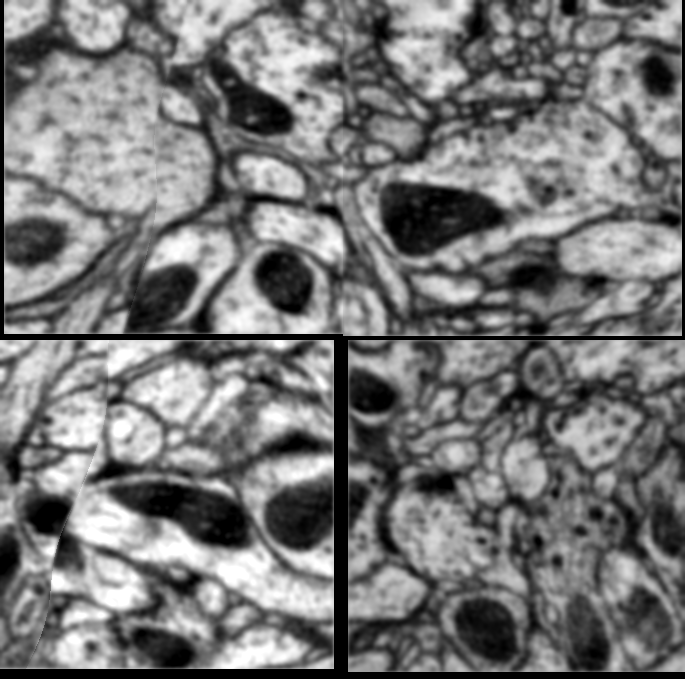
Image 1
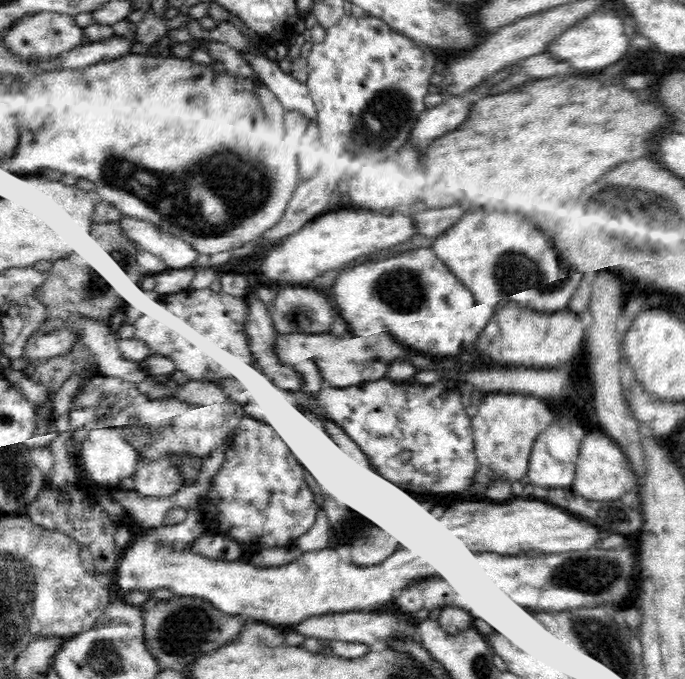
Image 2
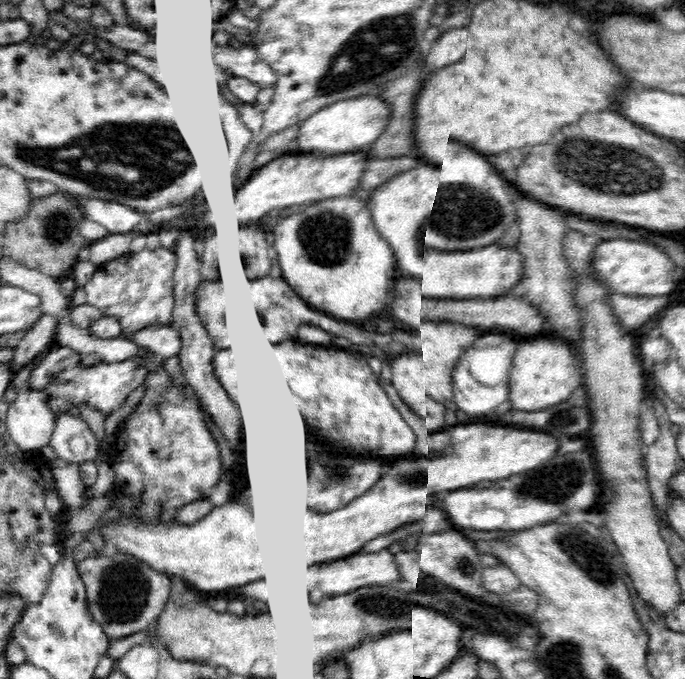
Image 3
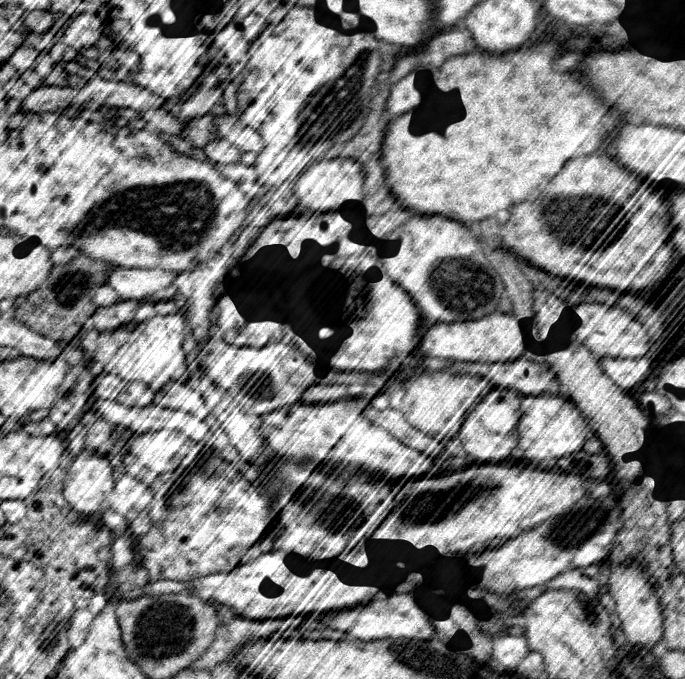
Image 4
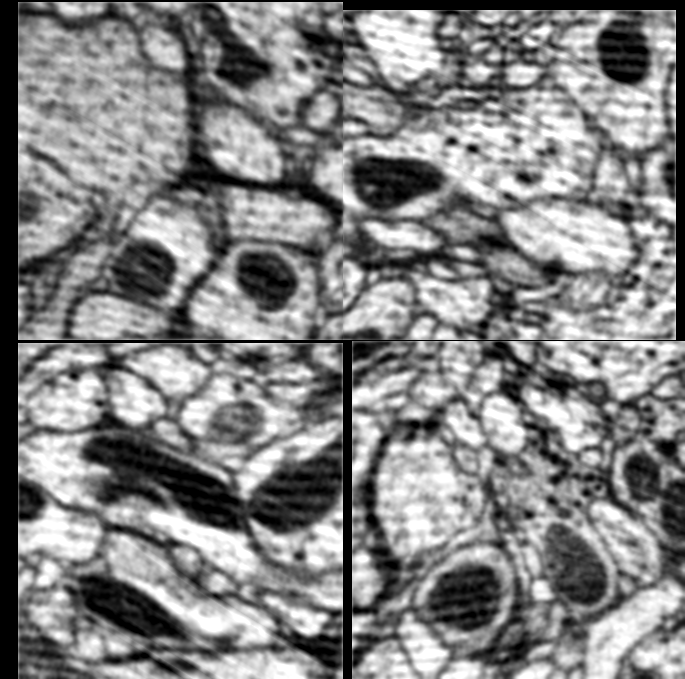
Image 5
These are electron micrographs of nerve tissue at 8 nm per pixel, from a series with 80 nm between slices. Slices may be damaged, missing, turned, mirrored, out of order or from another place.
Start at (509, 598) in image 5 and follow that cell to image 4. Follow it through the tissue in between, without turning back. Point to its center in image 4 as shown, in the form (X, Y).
(163, 634)

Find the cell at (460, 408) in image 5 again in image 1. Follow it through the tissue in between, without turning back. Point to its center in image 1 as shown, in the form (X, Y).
(491, 491)

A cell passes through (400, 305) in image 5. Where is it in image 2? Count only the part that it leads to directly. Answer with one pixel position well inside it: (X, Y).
(347, 357)

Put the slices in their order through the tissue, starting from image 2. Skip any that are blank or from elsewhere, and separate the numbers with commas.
2, 3, 4, 1, 5

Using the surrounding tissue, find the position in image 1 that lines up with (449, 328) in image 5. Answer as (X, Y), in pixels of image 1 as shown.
(482, 378)

